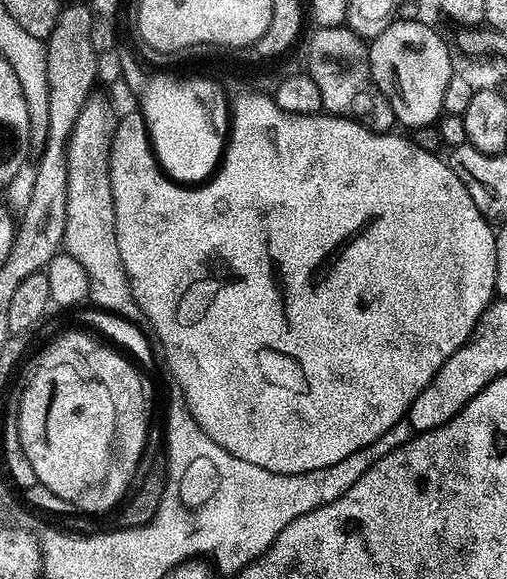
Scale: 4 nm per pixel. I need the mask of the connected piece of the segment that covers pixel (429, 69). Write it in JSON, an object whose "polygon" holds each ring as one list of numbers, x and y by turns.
{"polygon":[[395,18,384,33,368,43,374,84,392,105,395,120,407,129,437,124,443,114,448,81,456,74,449,45,424,22]]}

